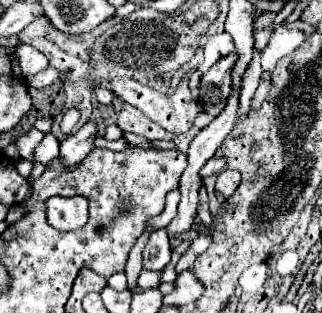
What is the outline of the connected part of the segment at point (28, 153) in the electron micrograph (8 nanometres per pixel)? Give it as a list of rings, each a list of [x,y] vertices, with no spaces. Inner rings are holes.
[[[30,130],[28,134],[20,136],[20,138],[16,140],[16,146],[18,146],[18,150],[20,150],[20,156],[22,156],[24,160],[32,160],[32,158],[34,158],[34,150],[36,150],[36,146],[40,144],[42,138],[44,138],[44,134],[42,134],[40,130]]]

